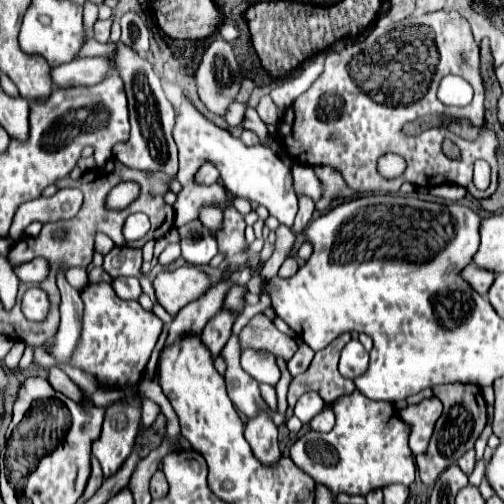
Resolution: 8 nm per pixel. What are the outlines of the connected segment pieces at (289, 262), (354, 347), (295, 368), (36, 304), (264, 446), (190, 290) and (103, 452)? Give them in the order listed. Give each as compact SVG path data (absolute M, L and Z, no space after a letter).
M288 257L283 264L281 265L278 276L281 278L289 278L292 277L299 269L299 265L295 258Z
M350 340L340 354L340 374L344 378L358 378L366 372L368 368L368 352L358 340Z
M302 344L302 346L296 350L296 354L286 362L286 368L288 368L288 372L290 372L292 376L298 376L298 374L302 374L302 372L310 366L312 358L314 358L312 348L308 348L306 344Z
M28 288L28 292L22 298L22 312L26 314L26 318L34 322L42 322L46 320L48 310L50 310L48 294L40 288Z
M260 414L252 420L248 420L248 424L244 428L244 436L246 436L246 442L250 444L254 456L262 464L274 466L280 460L282 454L278 450L278 428L266 414Z
M182 266L172 272L160 272L154 278L152 286L160 306L168 314L176 316L180 308L184 308L188 302L198 300L200 294L208 290L210 282L206 280L206 274L200 268Z
M134 396L108 406L102 434L92 442L92 454L102 466L104 478L118 472L134 448L140 424L140 400Z

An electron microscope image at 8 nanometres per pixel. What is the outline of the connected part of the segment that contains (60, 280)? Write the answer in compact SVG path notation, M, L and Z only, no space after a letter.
M64 268L56 274L56 286L60 290L60 328L56 332L56 342L52 348L52 356L60 364L68 364L76 342L80 338L80 316L82 316L82 300L80 292L72 288L64 278Z

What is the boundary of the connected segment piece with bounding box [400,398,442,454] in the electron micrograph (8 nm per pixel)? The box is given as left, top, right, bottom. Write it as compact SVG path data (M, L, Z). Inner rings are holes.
M438 398L422 400L420 404L412 404L400 410L400 418L412 426L410 432L410 448L414 454L424 454L428 448L428 440L432 436L434 424L442 414L442 402Z

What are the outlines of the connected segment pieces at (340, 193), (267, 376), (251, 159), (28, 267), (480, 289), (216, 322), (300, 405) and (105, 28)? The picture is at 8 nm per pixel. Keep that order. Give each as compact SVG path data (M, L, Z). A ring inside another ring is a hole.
M314 166L314 172L316 172L318 180L322 182L322 198L316 202L318 212L322 212L328 206L332 206L334 202L346 200L350 196L350 188L344 182L344 178L340 176L340 172L336 172L334 168L328 168L328 166Z
M242 350L242 368L258 382L266 382L270 386L276 386L280 380L280 368L276 366L274 354L266 350Z
M188 100L182 102L176 118L174 128L174 140L180 150L180 170L176 180L184 186L184 176L192 176L192 164L204 164L212 162L218 172L224 188L228 188L232 194L240 194L242 198L256 202L268 212L280 220L284 226L292 226L298 211L298 200L293 188L291 169L288 164L282 162L284 152L278 154L264 146L244 146L238 138L234 138L228 130L218 128L208 118L204 118Z
M34 258L30 262L22 262L12 266L14 274L18 276L20 282L30 282L30 284L38 284L46 278L48 274L48 262L44 258Z
M468 264L464 270L460 270L460 276L464 276L464 280L480 294L480 296L486 296L488 294L488 288L492 286L494 282L494 274L488 272L488 270L482 270L474 264Z
M218 312L216 316L212 316L212 320L208 320L208 324L202 330L202 340L204 344L210 348L212 356L216 358L222 350L222 346L226 344L226 340L232 334L232 312Z
M306 392L304 396L298 398L296 406L294 406L294 414L302 420L302 424L308 424L316 414L320 414L328 404L320 398L320 394L316 392Z
M112 15L108 20L97 20L94 24L94 38L101 42L106 43L110 39L110 30L112 22L115 19L115 15Z

